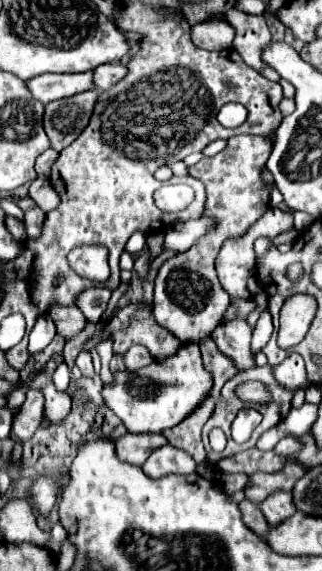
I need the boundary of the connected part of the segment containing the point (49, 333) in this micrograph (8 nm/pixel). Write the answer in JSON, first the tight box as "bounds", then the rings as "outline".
{"bounds":[28,313,56,357],"outline":[[[48,313],[40,315],[40,319],[36,321],[36,325],[30,331],[30,343],[28,343],[30,357],[44,351],[50,345],[50,341],[54,339],[54,335],[56,335],[56,327],[54,327],[54,321],[50,319],[50,315]]]}

